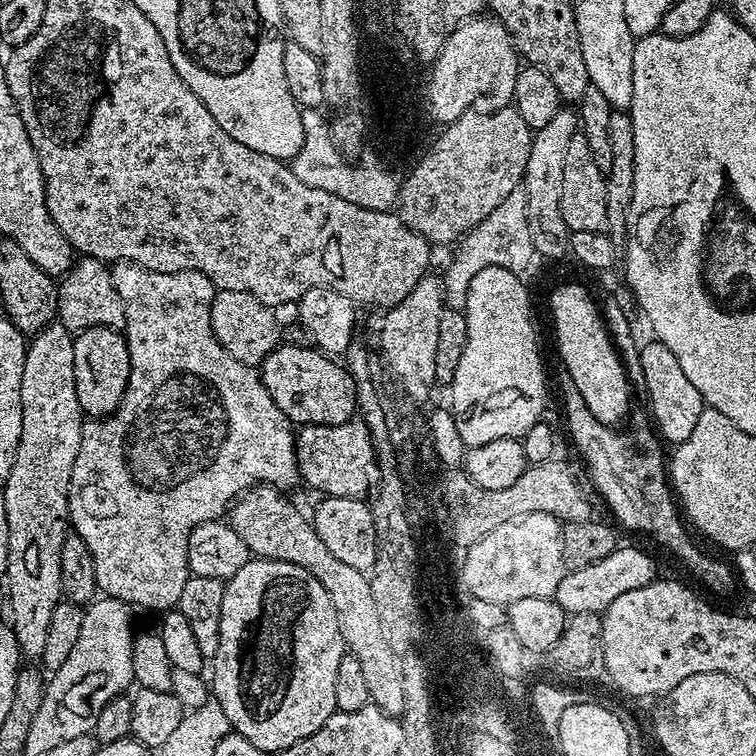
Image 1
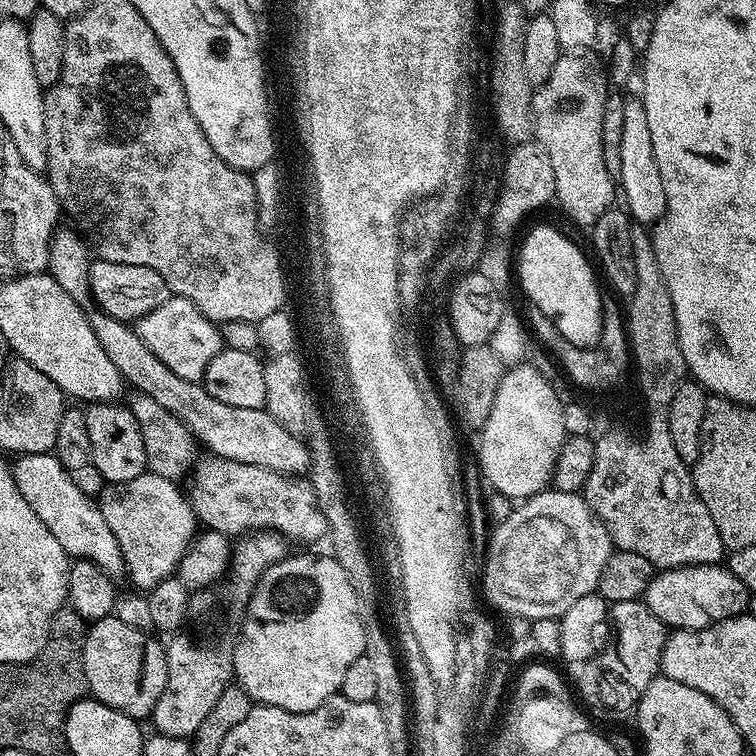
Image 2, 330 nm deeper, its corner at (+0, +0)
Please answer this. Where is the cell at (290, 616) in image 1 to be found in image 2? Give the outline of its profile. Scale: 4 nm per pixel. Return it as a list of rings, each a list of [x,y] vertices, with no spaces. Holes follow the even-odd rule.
[[[289,554],[262,574],[248,608],[234,650],[234,680],[252,702],[278,706],[291,712],[309,712],[339,693],[346,666],[364,655],[362,621],[358,618],[357,599],[346,570],[331,554],[295,556]]]

